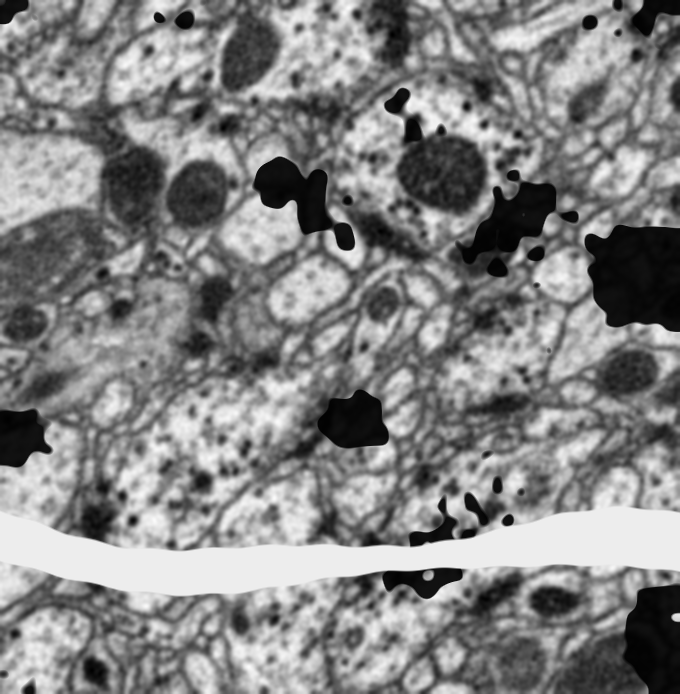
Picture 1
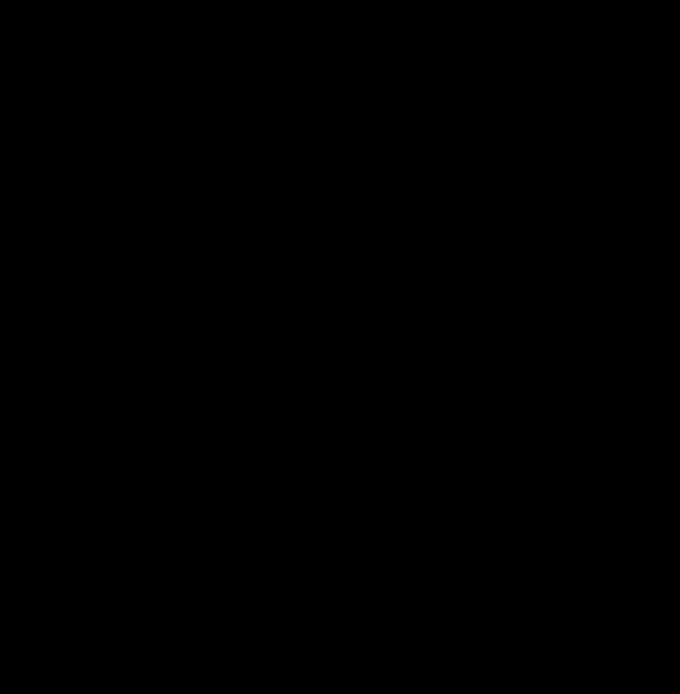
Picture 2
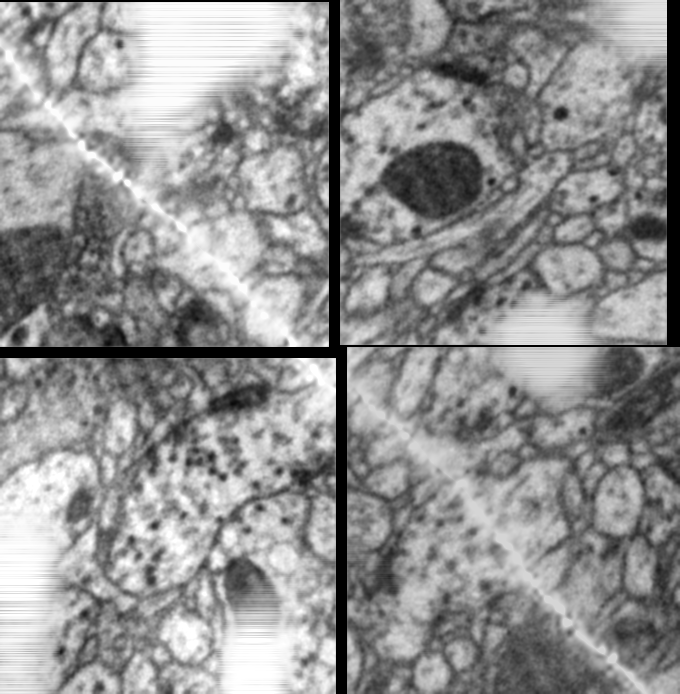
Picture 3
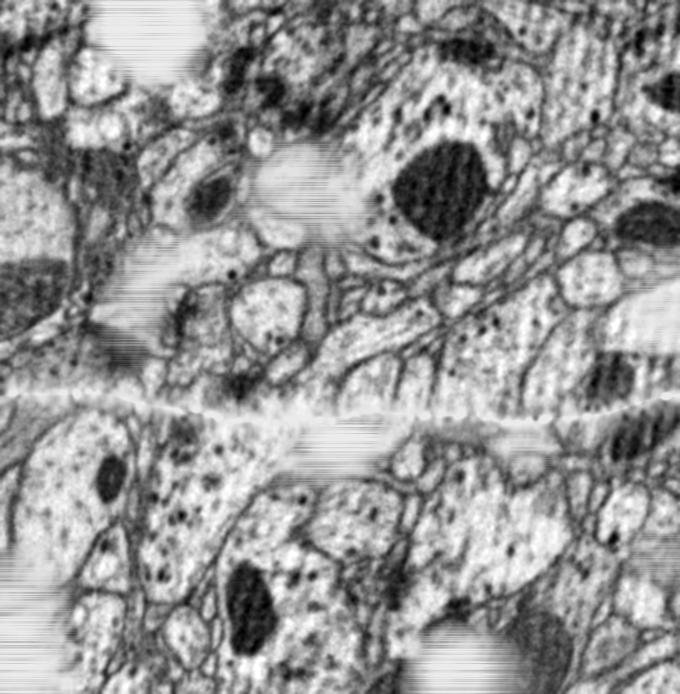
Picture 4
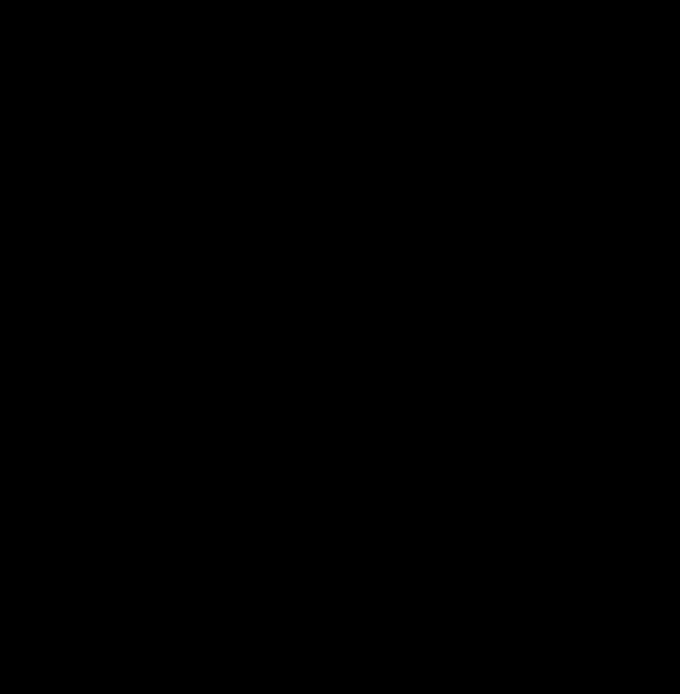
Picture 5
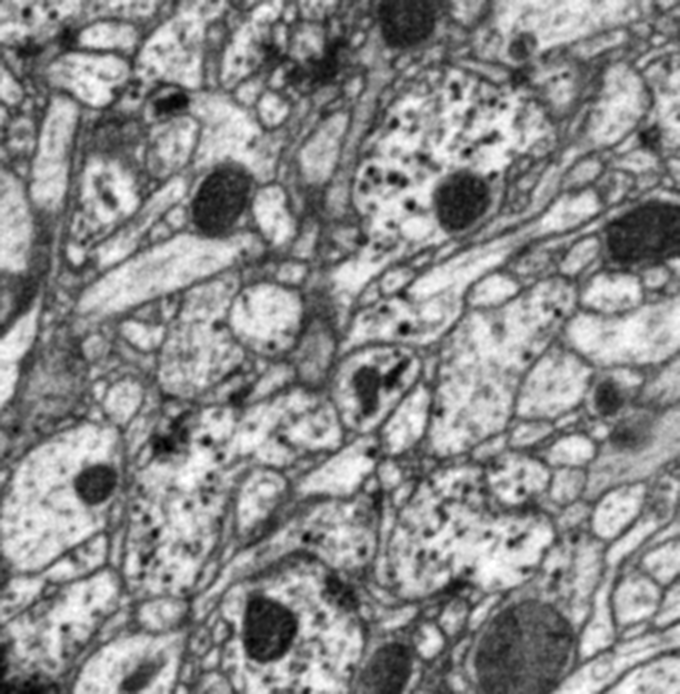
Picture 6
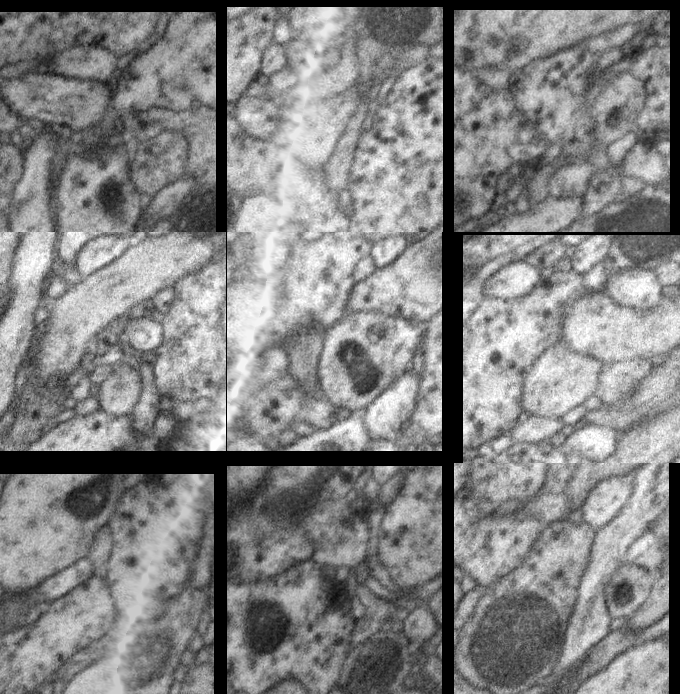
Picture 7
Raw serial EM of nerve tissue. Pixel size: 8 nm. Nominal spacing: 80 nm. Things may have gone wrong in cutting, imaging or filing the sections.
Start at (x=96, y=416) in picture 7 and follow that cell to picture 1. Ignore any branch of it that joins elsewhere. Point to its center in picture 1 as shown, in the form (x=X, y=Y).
(x=23, y=482)

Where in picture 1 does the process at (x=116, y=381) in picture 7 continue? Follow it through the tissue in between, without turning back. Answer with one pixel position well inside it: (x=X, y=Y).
(x=116, y=400)

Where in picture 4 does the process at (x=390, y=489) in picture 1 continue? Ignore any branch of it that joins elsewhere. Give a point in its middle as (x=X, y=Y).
(x=353, y=519)

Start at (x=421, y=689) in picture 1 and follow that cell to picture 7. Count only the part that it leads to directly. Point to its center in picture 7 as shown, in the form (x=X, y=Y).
(x=420, y=628)

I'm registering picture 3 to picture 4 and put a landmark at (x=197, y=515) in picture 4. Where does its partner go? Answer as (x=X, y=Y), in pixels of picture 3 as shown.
(x=183, y=520)

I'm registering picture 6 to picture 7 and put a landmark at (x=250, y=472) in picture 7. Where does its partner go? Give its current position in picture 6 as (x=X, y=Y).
(x=259, y=480)

